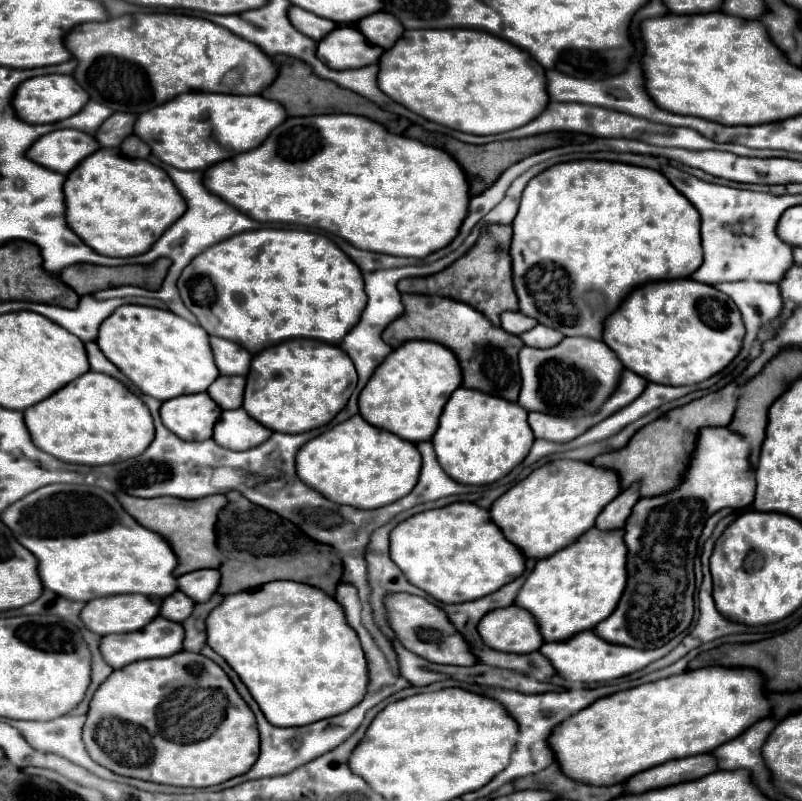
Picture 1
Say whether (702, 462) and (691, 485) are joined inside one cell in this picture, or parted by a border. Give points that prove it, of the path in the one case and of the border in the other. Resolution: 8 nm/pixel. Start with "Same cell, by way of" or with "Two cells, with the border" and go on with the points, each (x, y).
Same cell, by way of (697, 474)

